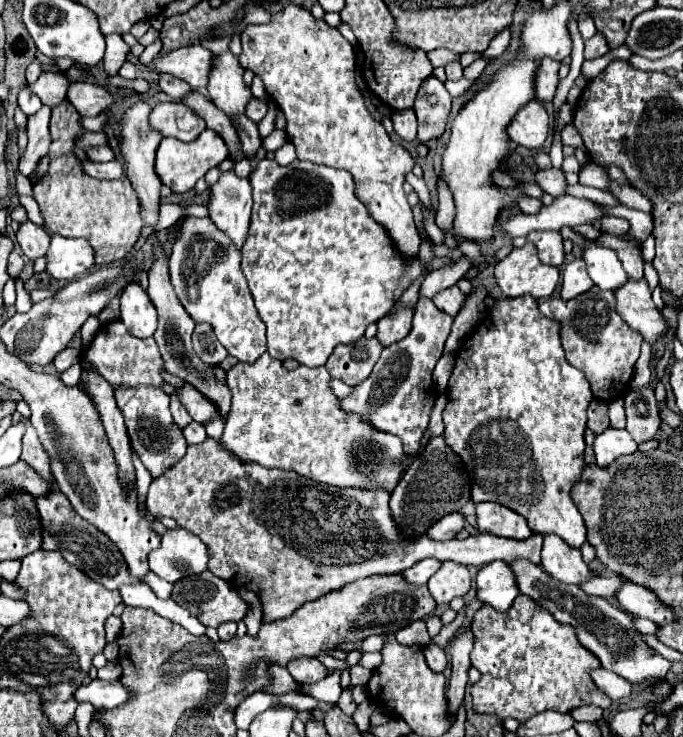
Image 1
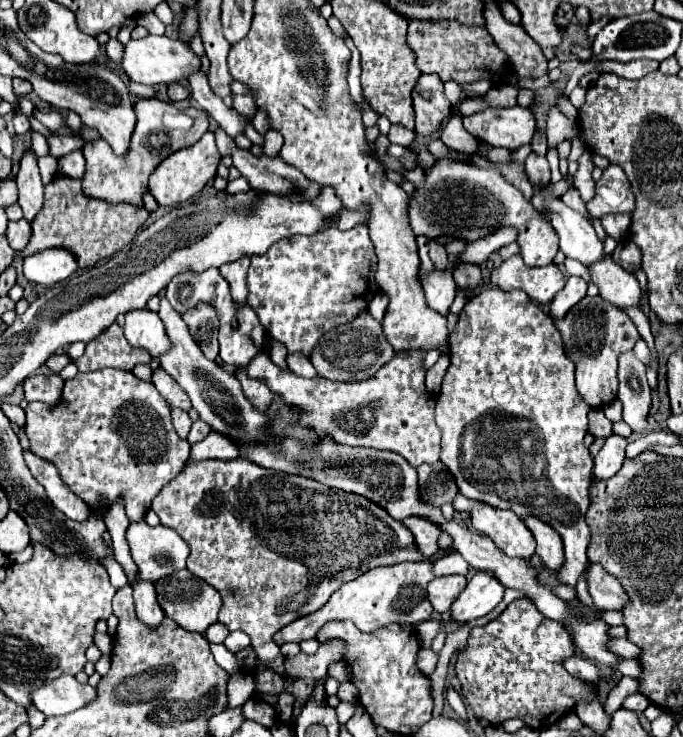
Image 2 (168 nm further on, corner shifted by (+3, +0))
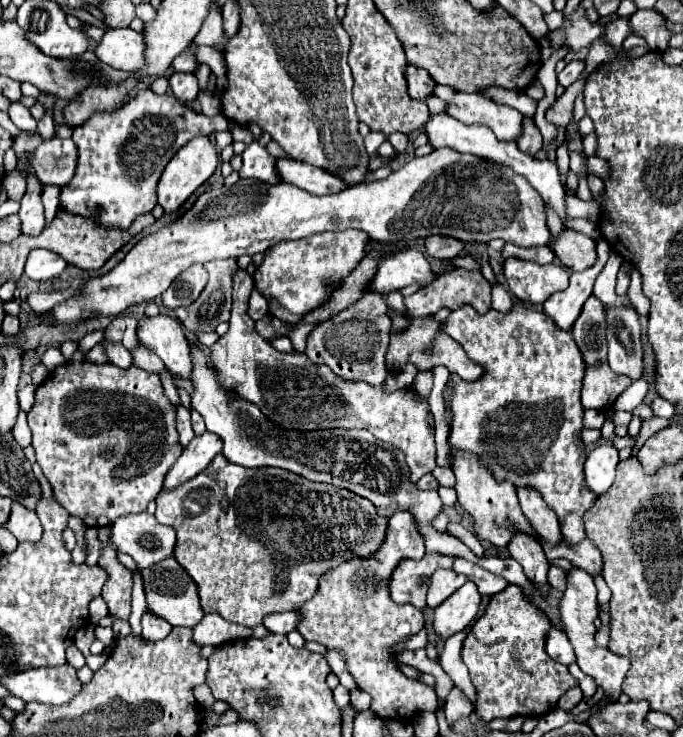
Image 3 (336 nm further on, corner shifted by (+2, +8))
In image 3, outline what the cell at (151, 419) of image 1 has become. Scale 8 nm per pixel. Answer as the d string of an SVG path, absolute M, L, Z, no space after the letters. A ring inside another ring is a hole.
M67 361L65 365L57 367L55 371L49 373L49 377L37 387L35 393L35 403L29 411L29 427L33 431L33 447L35 447L35 457L37 463L43 469L43 475L49 479L53 493L57 497L57 501L71 513L83 519L83 523L87 527L105 527L111 525L117 517L129 515L129 513L143 513L147 511L149 501L153 501L157 497L157 493L163 489L163 481L165 475L169 473L169 469L173 467L173 463L179 459L183 447L179 443L179 435L175 429L175 407L171 405L171 401L165 397L163 393L163 385L159 375L147 373L143 369L137 369L135 365L129 369L121 369L117 365L89 365L89 361Z

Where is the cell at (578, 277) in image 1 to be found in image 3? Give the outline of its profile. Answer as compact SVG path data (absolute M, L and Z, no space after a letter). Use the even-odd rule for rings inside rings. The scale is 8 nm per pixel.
M601 239L597 242L596 251L597 254L600 254L600 261L597 261L597 265L593 265L591 269L581 271L581 273L571 273L569 287L565 291L553 293L543 303L543 311L561 329L567 329L569 331L571 325L573 325L573 321L579 317L579 311L581 311L583 303L593 293L593 283L595 283L597 275L601 273L603 265L607 263L611 252L611 245L606 240Z

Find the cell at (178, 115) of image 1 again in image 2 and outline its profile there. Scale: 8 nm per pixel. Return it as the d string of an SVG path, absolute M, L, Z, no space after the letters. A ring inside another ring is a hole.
M136 99L134 101L136 113L136 127L130 137L130 147L124 157L116 157L112 147L104 143L102 137L96 141L84 143L84 159L86 159L86 173L82 177L82 193L86 197L108 201L110 205L130 203L142 207L144 193L148 191L148 177L154 173L156 165L164 161L168 155L194 145L206 131L208 131L208 115L200 109L176 109L172 103L164 103L160 99Z

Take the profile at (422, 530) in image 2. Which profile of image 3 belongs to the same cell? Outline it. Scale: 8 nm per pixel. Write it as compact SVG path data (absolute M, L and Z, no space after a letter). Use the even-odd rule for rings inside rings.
M399 511L389 519L389 533L377 557L369 561L351 561L349 565L329 569L329 573L321 577L317 597L313 597L313 601L301 609L305 621L301 621L301 629L297 631L307 641L323 643L327 649L337 649L345 655L349 673L355 677L357 687L371 695L371 711L381 719L411 721L417 713L435 711L439 705L433 687L403 675L397 669L397 657L393 655L393 647L421 631L425 621L423 613L413 605L393 605L393 601L389 601L389 573L403 557L421 559L423 555L425 541L413 515Z

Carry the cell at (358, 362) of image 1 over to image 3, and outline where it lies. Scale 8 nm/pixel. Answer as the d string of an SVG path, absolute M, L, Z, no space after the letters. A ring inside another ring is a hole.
M365 293L355 305L339 311L333 319L317 325L309 333L305 355L315 363L329 365L333 373L337 373L343 379L369 381L371 385L379 385L389 375L389 369L385 365L389 331L391 331L391 317L387 315L385 297L379 293Z

